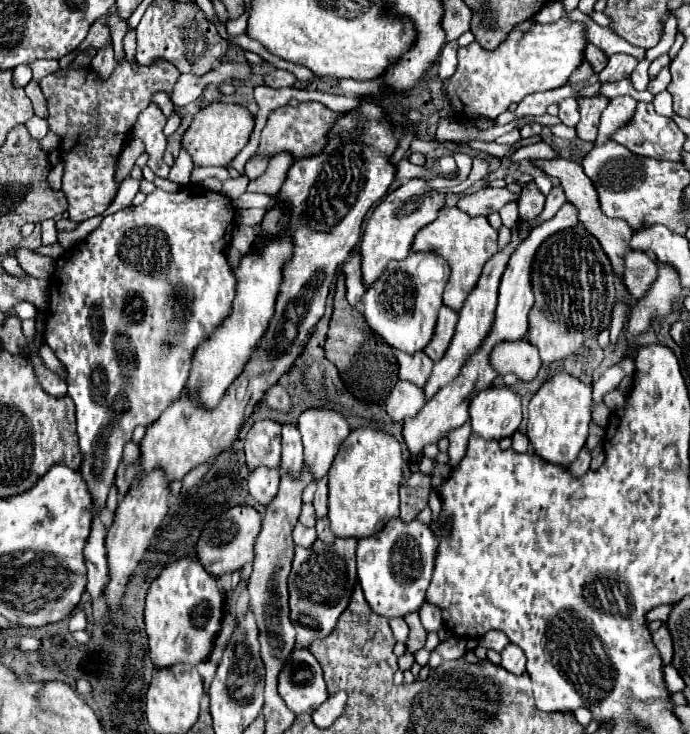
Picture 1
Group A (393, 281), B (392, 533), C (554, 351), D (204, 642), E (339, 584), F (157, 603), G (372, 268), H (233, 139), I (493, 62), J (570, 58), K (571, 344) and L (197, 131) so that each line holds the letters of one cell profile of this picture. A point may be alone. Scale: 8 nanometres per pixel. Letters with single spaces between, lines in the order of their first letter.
A
B
C K
D F
E
G
H L
I J

